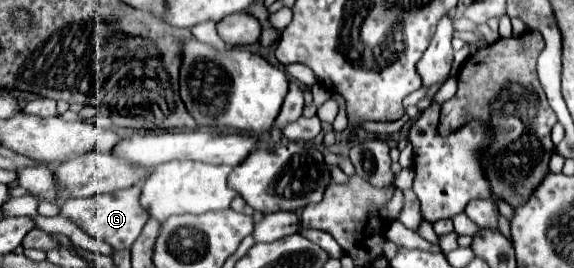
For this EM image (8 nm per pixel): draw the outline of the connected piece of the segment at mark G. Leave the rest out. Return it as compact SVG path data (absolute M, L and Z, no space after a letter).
M134 185L130 189L114 191L114 193L86 197L86 199L68 199L62 205L60 215L74 221L90 237L96 237L96 239L108 243L112 249L132 247L132 243L138 239L142 227L146 225L146 221L150 217L146 213L146 209L140 205L140 187L138 185Z

